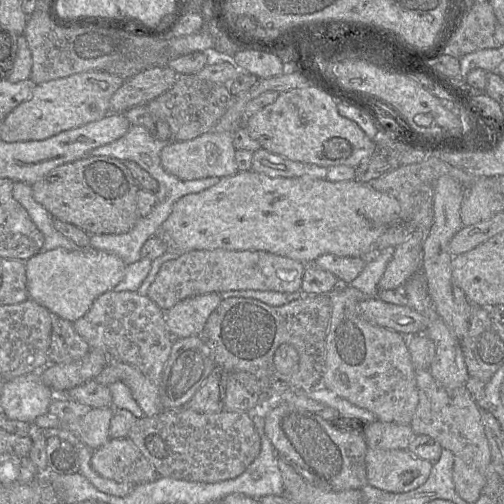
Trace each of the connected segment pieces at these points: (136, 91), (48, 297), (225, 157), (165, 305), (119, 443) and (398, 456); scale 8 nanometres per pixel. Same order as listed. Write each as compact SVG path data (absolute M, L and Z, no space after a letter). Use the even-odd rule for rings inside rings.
M159 65L125 78L110 99L110 112L124 113L157 98L173 86L177 77L178 74L168 65Z
M57 248L39 252L24 263L29 298L72 323L82 318L100 295L112 291L127 268L118 256L94 248L73 251Z
M211 130L191 140L169 143L160 153L161 165L168 173L181 180L234 175L238 169L235 163L233 133Z
M191 250L164 262L148 290L148 297L164 312L196 295L231 290L301 291L306 264L260 250Z
M110 438L94 451L91 466L104 478L135 486L159 477L153 465L128 438Z
M367 449L368 484L383 491L400 493L415 490L428 479L432 463L403 450Z

